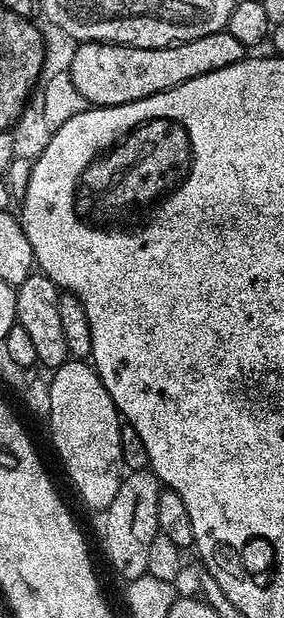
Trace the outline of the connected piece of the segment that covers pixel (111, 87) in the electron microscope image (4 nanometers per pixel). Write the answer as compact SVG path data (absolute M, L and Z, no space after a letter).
M226 30L160 49L121 47L118 43L78 43L75 48L68 66L69 75L87 104L95 107L115 107L152 97L204 73L236 65L248 55L248 48Z

